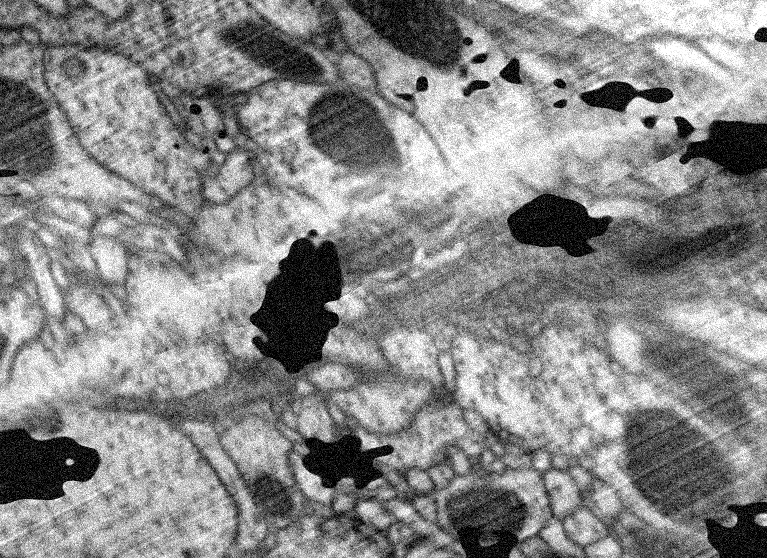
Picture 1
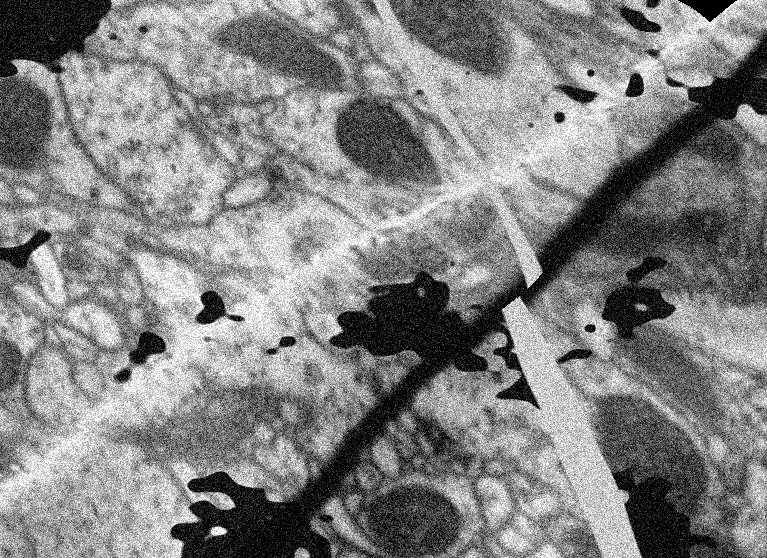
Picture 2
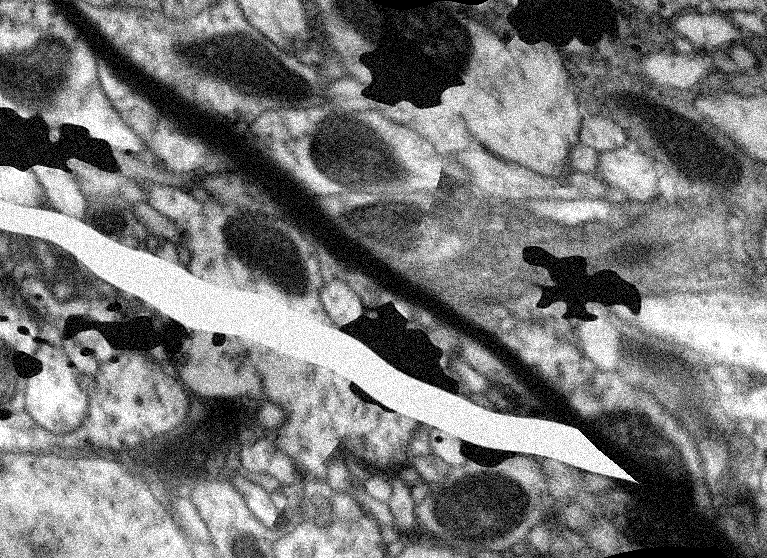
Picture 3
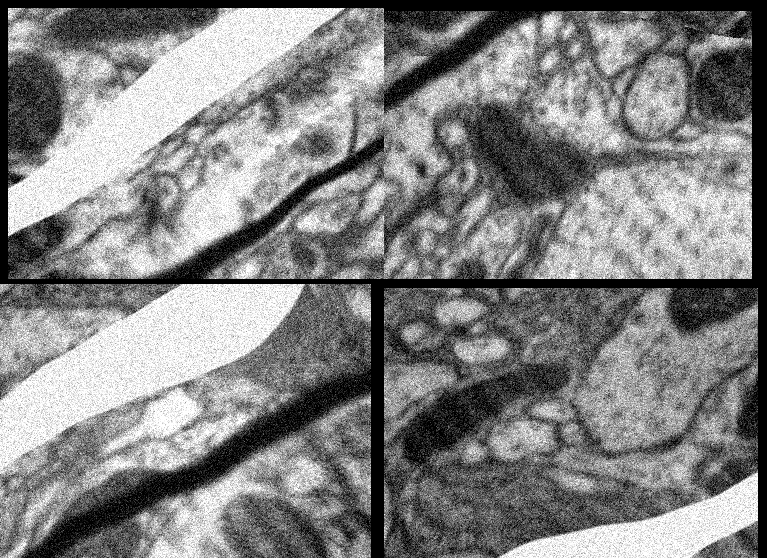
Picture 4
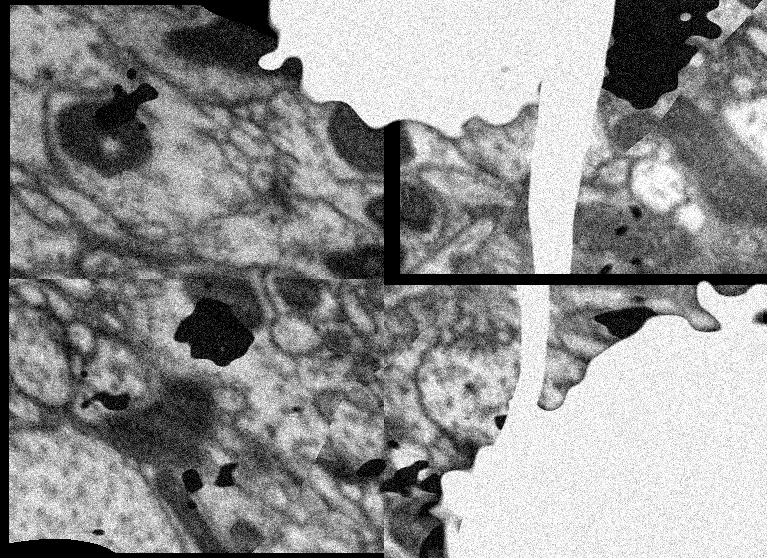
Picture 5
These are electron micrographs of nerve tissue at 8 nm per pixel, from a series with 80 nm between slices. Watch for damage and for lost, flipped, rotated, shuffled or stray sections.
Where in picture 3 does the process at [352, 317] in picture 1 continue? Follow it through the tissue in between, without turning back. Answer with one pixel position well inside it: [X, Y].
[344, 306]

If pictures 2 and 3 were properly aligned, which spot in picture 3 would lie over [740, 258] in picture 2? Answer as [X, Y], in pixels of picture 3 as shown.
[738, 261]

